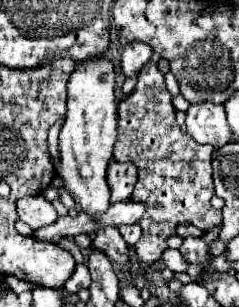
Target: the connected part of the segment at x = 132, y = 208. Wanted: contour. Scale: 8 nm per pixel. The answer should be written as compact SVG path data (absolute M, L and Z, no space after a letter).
M124 200L120 204L110 204L110 208L100 216L100 224L104 226L136 224L144 212L146 204L140 204L136 200Z

